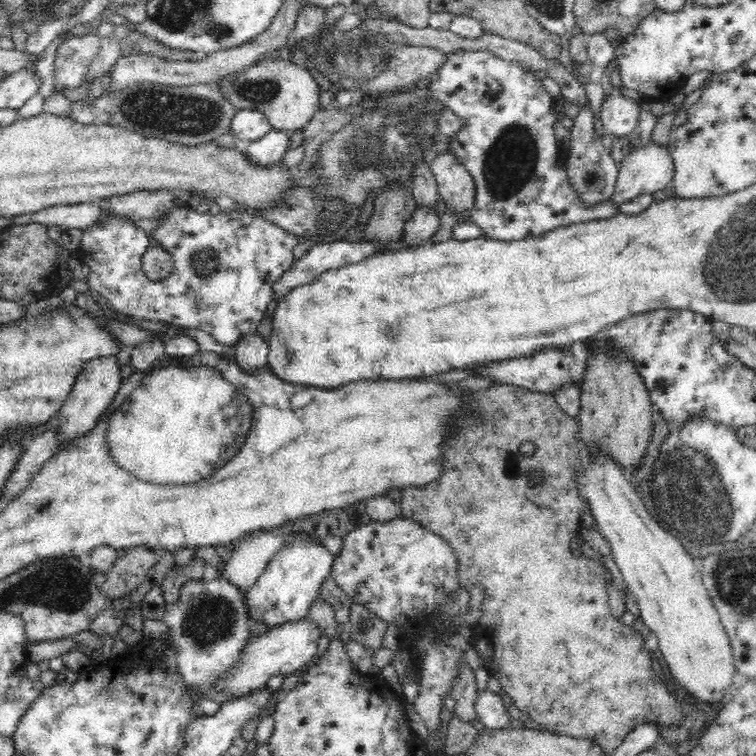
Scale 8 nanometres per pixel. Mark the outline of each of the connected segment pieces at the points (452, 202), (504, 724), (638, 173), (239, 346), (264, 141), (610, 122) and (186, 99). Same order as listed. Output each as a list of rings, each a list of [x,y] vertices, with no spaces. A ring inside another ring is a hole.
[[[454,153],[438,154],[438,156],[429,163],[429,168],[437,182],[437,189],[441,199],[446,203],[450,212],[459,216],[460,222],[470,220],[472,210],[474,210],[475,184],[472,175],[468,169],[460,162],[460,159]]]
[[[490,690],[478,691],[476,713],[480,723],[484,724],[486,729],[503,730],[508,728],[512,721],[500,695]]]
[[[645,141],[641,146],[637,146],[632,152],[624,158],[619,164],[619,172],[615,184],[614,194],[611,201],[620,206],[628,200],[632,200],[641,194],[651,195],[657,190],[663,190],[670,186],[675,173],[673,158],[666,145],[658,145],[651,141]]]
[[[257,332],[242,336],[234,347],[235,360],[244,371],[252,372],[267,366],[269,343]]]
[[[270,129],[262,138],[251,141],[245,153],[251,164],[258,167],[274,166],[284,158],[290,148],[291,132]]]
[[[621,94],[611,95],[601,106],[600,121],[611,136],[631,136],[637,131],[639,120],[639,102]]]
[[[138,84],[122,92],[104,92],[98,99],[77,100],[70,104],[70,118],[80,124],[113,124],[128,130],[169,140],[182,146],[198,146],[212,142],[222,134],[233,134],[230,122],[238,107],[224,99],[222,91],[212,85],[162,86]]]

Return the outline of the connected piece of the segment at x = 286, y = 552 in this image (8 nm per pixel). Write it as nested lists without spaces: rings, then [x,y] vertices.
[[[300,534],[286,548],[280,548],[256,580],[256,584],[250,586],[250,590],[248,590],[245,602],[251,622],[261,630],[267,630],[274,626],[280,626],[282,622],[298,622],[298,620],[306,618],[310,612],[310,606],[314,604],[316,598],[320,597],[320,588],[322,588],[323,582],[330,577],[332,564],[334,564],[334,556],[322,543],[316,544],[315,540],[311,540],[307,534]]]

